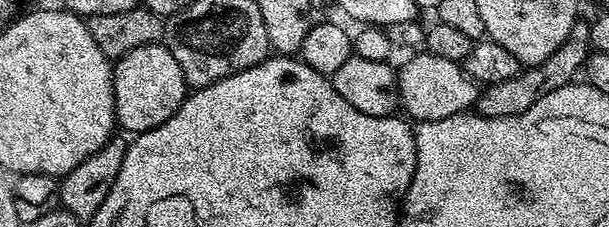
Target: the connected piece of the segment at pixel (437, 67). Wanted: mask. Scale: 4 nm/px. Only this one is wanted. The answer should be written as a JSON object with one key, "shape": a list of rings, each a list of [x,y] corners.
{"shape":[[[414,53],[398,72],[398,97],[401,110],[414,121],[440,121],[444,117],[452,117],[469,112],[477,104],[479,84],[475,83],[459,64],[448,61],[445,57],[436,57],[429,53]]]}

